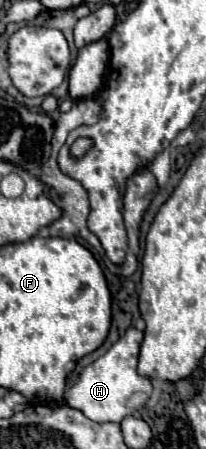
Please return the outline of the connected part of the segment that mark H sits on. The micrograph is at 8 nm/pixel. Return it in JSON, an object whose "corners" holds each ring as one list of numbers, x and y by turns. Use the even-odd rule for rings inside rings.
{"corners":[[128,328,126,334,104,356,100,356,80,372,76,384,66,390,64,402,72,408,78,408,86,418,94,422,120,422,124,416,144,406,152,392,152,382,150,378,138,376,136,372,140,344,142,332,138,332,136,328]]}

